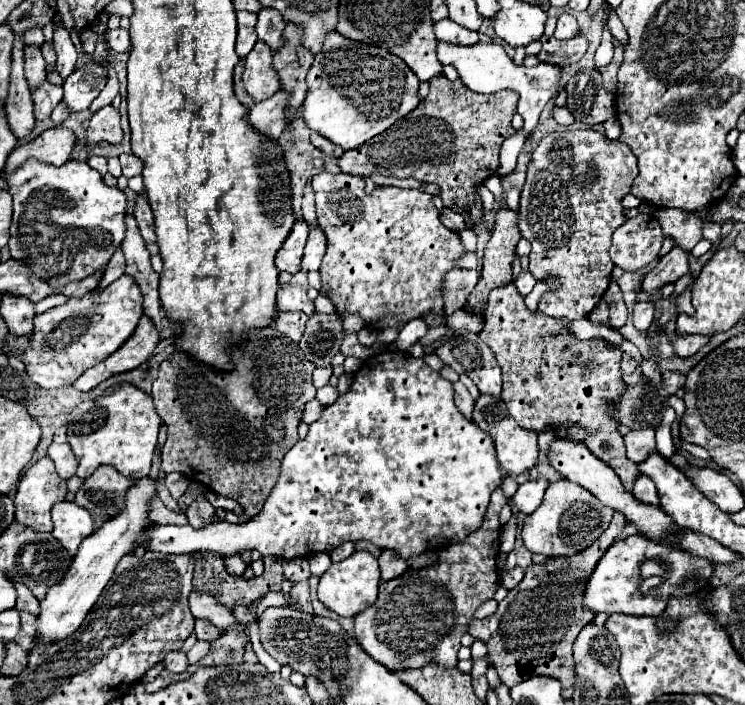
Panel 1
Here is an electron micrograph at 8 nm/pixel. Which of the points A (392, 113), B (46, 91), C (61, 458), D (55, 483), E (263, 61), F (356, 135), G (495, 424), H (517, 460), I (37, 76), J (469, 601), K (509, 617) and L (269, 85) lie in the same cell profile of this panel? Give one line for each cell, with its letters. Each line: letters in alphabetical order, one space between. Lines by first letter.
A F
B
C
D
E L
G H
I
J
K

